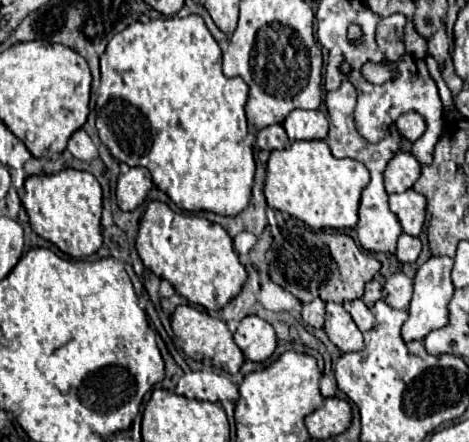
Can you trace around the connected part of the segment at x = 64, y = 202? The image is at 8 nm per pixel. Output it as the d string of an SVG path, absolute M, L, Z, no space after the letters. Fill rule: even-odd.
M61 170L57 174L29 176L23 184L21 203L27 210L33 232L53 242L61 252L71 258L87 258L103 244L101 214L103 193L91 172Z

